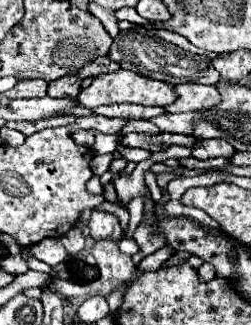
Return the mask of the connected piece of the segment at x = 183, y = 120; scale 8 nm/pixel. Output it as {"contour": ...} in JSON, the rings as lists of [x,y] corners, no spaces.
{"contour":[[[161,113],[157,117],[151,117],[149,121],[155,123],[161,131],[167,131],[167,133],[185,133],[187,135],[187,133],[193,131],[191,123],[193,123],[195,117],[197,117],[195,113],[177,113],[177,115]]]}

